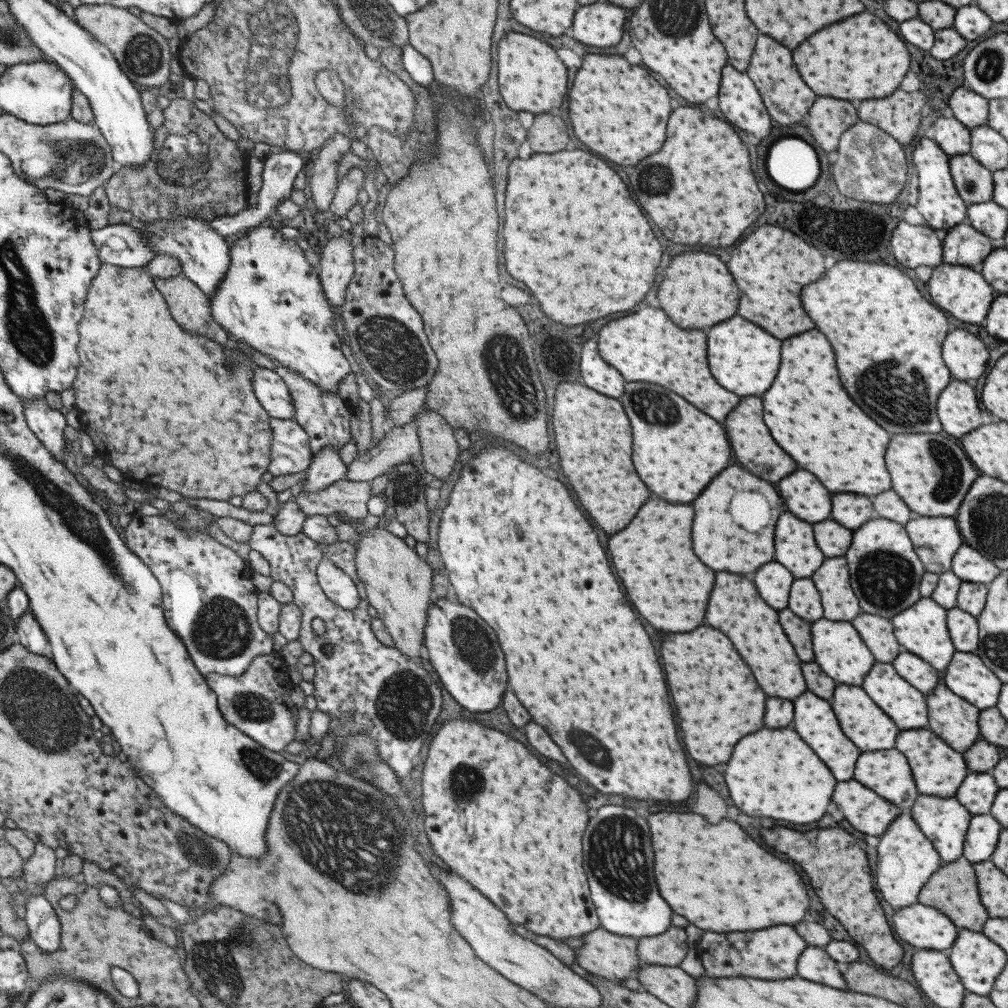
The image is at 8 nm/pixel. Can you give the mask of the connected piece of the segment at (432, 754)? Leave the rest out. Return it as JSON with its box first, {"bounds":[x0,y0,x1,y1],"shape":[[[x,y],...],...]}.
{"bounds":[421,720,599,942],"shape":[[[447,720],[436,729],[428,741],[425,749],[423,769],[421,770],[421,808],[423,808],[423,830],[431,844],[433,852],[455,872],[457,876],[465,878],[473,888],[477,888],[483,896],[487,896],[513,925],[525,926],[529,934],[537,936],[549,936],[553,940],[563,942],[566,938],[581,938],[589,932],[599,928],[599,921],[595,914],[595,907],[589,900],[589,890],[585,882],[585,874],[581,868],[581,834],[587,824],[587,808],[581,802],[579,794],[575,788],[571,788],[561,776],[553,774],[549,768],[545,768],[523,744],[513,737],[505,735],[503,732],[481,726],[477,722],[467,722],[467,720]]]}

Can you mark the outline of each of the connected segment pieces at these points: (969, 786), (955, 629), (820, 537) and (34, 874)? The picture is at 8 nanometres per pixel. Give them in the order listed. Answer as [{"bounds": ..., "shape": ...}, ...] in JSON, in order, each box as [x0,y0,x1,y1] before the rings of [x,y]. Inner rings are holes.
[{"bounds":[955,774,998,815],"shape":[[[967,774],[955,791],[955,800],[971,815],[987,814],[998,786],[989,774]]]},{"bounds":[946,606,978,652],"shape":[[[955,606],[946,611],[946,627],[956,651],[974,652],[978,643],[976,617]]]},{"bounds":[813,520,851,558],"shape":[[[823,520],[819,524],[813,524],[813,536],[815,536],[817,548],[827,558],[843,556],[851,540],[851,532],[833,520]]]},{"bounds":[23,843,57,884],"shape":[[[36,843],[35,852],[25,860],[23,878],[27,884],[47,884],[57,878],[57,854],[55,849]]]}]

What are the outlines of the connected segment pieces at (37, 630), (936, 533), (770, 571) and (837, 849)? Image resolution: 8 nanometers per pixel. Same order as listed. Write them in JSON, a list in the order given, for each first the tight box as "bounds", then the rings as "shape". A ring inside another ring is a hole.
[{"bounds":[15,610,53,657],"shape":[[[32,610],[26,612],[19,620],[15,620],[17,634],[19,634],[20,643],[25,645],[31,652],[46,657],[53,656],[50,640],[46,632],[32,613]]]},{"bounds":[904,515,965,574],"shape":[[[913,515],[904,529],[924,570],[933,574],[949,571],[952,556],[965,543],[953,517]]]},{"bounds":[753,562,793,610],"shape":[[[777,562],[763,564],[755,574],[753,582],[757,586],[759,596],[765,600],[767,606],[775,610],[787,608],[787,594],[793,582],[793,576]]]},{"bounds":[761,828,903,968],"shape":[[[771,828],[771,830],[761,830],[761,836],[777,852],[783,852],[783,856],[791,856],[793,860],[797,860],[795,864],[799,864],[799,868],[809,878],[809,886],[819,896],[825,910],[839,920],[845,932],[851,934],[851,938],[857,944],[861,944],[861,948],[877,966],[893,968],[899,962],[903,948],[891,936],[879,900],[873,894],[873,884],[871,884],[873,878],[867,868],[865,852],[855,844],[853,836],[833,828],[819,828],[815,832],[811,830],[803,834],[803,838],[801,832],[793,832],[787,828]]]}]

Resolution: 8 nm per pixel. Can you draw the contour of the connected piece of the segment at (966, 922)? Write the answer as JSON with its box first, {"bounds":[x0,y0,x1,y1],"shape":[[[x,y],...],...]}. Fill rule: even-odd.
{"bounds":[916,856,988,933],"shape":[[[962,856],[954,862],[940,865],[921,887],[916,902],[927,904],[927,906],[942,912],[958,929],[981,933],[982,925],[988,919],[985,907],[981,904],[978,895],[972,863]],[[939,902],[941,902],[941,910],[939,910]]]}

